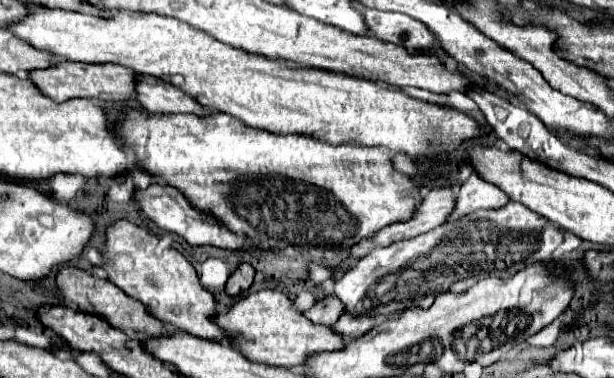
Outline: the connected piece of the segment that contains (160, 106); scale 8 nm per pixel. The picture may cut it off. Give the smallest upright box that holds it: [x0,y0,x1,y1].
[135,76,207,116]

